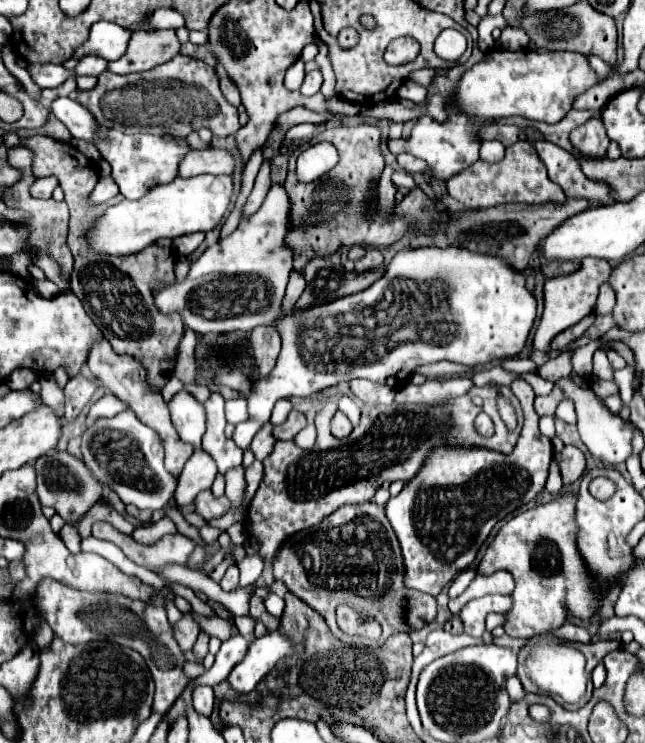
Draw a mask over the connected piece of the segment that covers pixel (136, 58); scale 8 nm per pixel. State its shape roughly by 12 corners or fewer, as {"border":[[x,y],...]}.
{"border":[[172,29],[136,31],[110,63],[118,75],[148,71],[180,51]]}

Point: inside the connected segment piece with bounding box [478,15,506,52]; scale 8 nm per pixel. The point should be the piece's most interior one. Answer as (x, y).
(488, 24)

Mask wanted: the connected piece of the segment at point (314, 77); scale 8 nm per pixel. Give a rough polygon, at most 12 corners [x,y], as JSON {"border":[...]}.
{"border":[[306,73],[300,93],[310,97],[322,87],[322,73]]}

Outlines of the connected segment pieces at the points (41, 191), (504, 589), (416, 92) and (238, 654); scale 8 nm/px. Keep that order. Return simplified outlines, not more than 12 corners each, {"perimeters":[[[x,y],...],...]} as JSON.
{"perimeters":[[[54,175],[36,179],[32,197],[50,199],[58,185]],[[506,571],[476,575],[462,595],[450,599],[458,615],[472,599],[510,595],[514,579]],[[414,81],[400,87],[398,97],[422,103],[428,95],[426,87]],[[240,633],[224,641],[214,665],[196,685],[222,683],[244,659],[248,641]]]}

